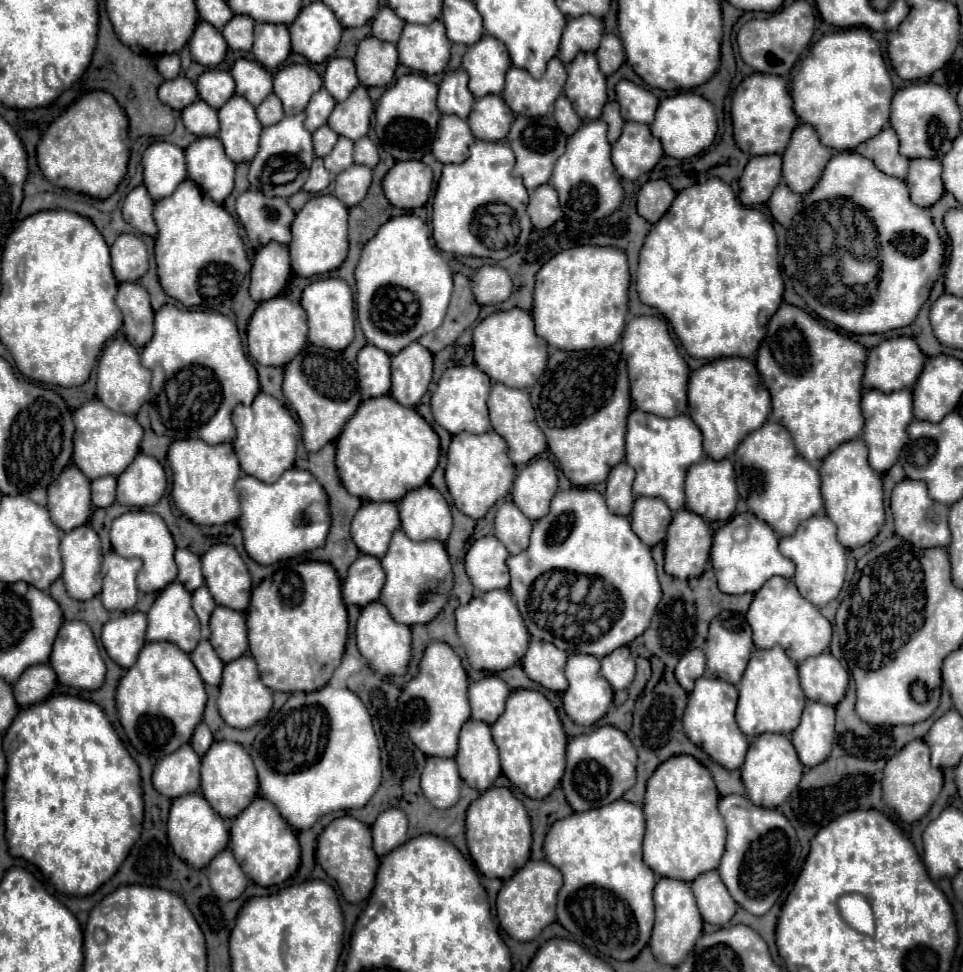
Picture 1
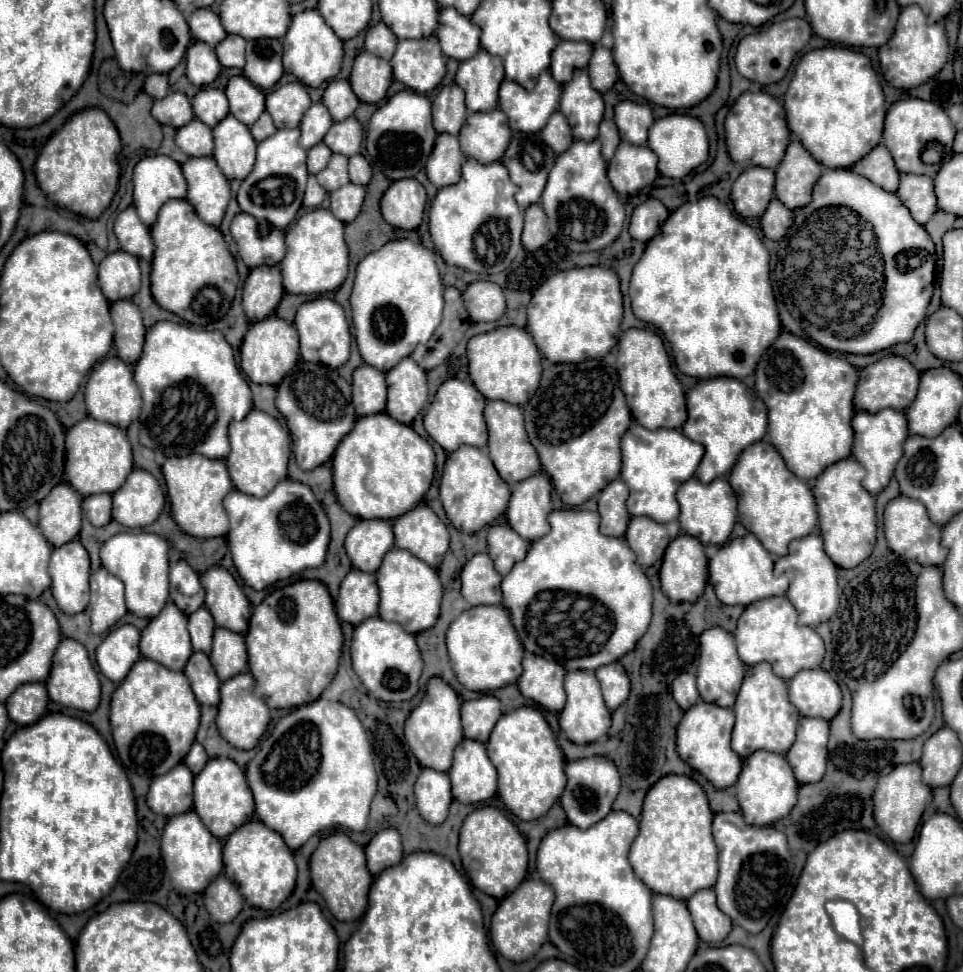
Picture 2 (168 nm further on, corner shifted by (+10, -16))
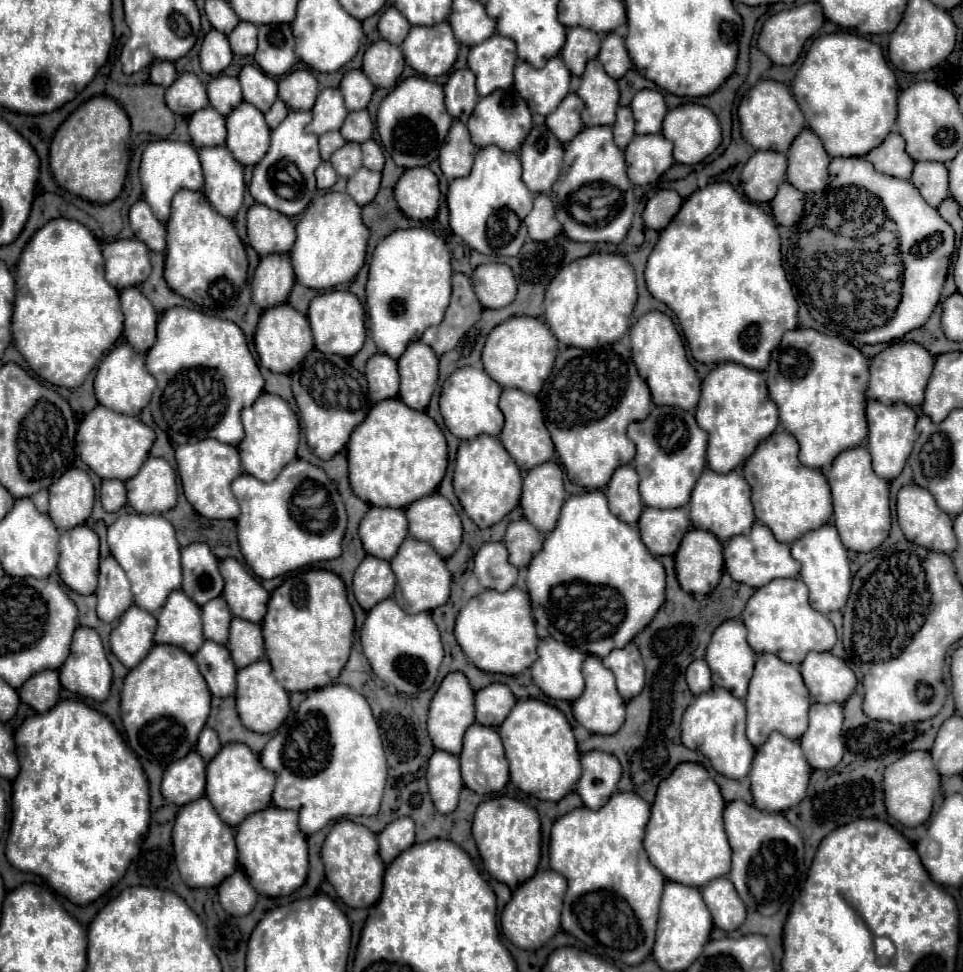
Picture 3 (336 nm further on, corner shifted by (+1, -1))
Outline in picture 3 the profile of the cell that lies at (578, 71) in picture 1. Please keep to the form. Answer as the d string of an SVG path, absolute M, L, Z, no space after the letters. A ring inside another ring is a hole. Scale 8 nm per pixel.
M597 59L587 61L585 73L581 75L581 85L575 93L585 103L581 119L587 127L615 123L615 109L619 103L617 81L603 73L603 65L599 65Z

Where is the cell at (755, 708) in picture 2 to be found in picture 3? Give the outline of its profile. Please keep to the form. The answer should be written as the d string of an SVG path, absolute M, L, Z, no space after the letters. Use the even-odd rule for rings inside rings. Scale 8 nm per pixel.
M773 653L759 655L755 663L755 673L749 683L749 693L745 697L747 705L747 739L751 745L759 747L769 737L769 733L779 731L785 737L799 739L807 729L807 711L811 705L807 687L803 685L799 667L793 663L779 661Z

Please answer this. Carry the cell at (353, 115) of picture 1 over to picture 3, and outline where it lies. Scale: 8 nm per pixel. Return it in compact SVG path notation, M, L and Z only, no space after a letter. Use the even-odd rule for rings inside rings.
M367 109L351 111L341 127L341 135L347 141L355 141L355 143L363 143L363 141L371 139L371 133L373 133L373 123L371 123Z

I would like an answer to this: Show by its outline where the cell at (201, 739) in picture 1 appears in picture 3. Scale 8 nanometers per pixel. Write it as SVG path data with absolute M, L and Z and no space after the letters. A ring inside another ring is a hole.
M205 727L199 735L199 741L197 741L197 753L205 759L205 761L211 761L215 757L215 753L221 749L221 743L219 743L219 737L213 729Z

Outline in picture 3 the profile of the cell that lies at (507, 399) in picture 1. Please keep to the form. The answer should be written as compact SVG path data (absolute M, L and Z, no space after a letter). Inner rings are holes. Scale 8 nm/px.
M503 389L501 399L499 399L499 409L505 415L505 425L503 425L499 439L501 439L503 447L507 449L507 453L515 459L515 463L521 469L531 469L531 467L541 465L553 457L553 453L555 453L553 441L551 441L547 427L543 423L539 401L533 395L523 393L521 389Z

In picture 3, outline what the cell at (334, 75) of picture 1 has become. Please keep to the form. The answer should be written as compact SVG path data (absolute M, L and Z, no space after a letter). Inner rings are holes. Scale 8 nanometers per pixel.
M351 69L343 75L339 91L345 99L347 109L355 111L355 109L365 109L367 107L375 87L371 85L371 81L365 77L365 73L361 69Z

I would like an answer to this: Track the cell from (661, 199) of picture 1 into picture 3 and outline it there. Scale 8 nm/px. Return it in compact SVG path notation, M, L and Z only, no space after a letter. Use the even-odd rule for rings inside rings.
M661 189L657 191L645 205L643 211L643 221L647 227L661 231L669 225L669 221L675 217L675 213L679 211L683 199L677 191L671 189Z

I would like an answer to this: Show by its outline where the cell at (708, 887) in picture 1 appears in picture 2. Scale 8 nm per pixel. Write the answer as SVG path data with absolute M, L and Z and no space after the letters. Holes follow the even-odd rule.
M700 890L686 900L696 932L704 942L722 942L730 930L732 920L718 908L712 890Z

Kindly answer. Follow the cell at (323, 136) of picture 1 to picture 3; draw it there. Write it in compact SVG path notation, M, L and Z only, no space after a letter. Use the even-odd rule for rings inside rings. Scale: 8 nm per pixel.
M331 131L331 133L323 133L319 137L319 151L321 151L321 159L323 161L329 161L329 157L339 149L343 147L347 141L343 141L341 133L339 131Z

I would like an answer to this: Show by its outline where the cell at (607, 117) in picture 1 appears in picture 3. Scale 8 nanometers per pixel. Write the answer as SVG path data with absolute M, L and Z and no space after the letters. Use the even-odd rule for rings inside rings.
M617 107L617 121L613 125L613 133L615 133L615 145L619 145L619 149L625 149L627 143L631 141L631 137L635 135L633 131L633 117L631 117L631 109L629 107Z

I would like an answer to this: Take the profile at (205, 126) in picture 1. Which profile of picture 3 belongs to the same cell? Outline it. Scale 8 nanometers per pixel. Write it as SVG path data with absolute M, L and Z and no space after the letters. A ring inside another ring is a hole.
M211 107L199 109L189 119L189 135L195 147L225 145L225 117Z

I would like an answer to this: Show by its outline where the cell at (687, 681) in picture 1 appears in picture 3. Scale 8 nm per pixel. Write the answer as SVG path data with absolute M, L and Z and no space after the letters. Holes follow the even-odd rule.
M695 659L687 667L685 679L687 679L687 685L693 695L699 695L699 693L705 693L707 689L711 689L711 669L707 669L705 659Z

